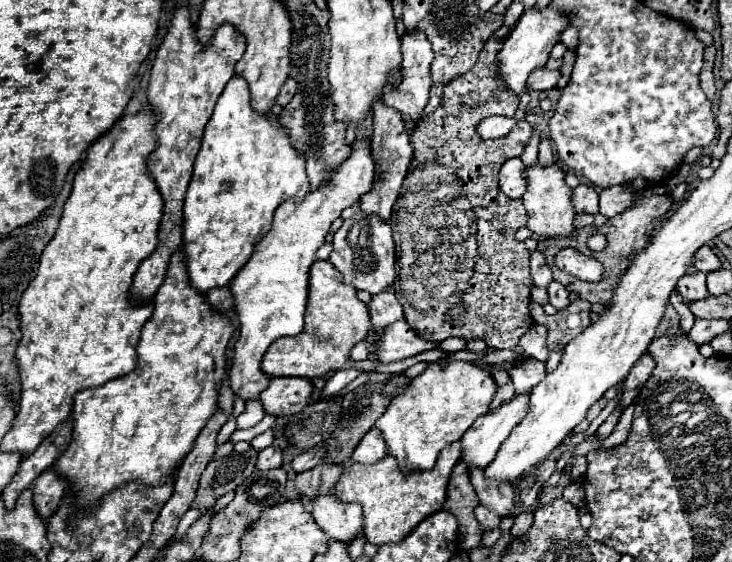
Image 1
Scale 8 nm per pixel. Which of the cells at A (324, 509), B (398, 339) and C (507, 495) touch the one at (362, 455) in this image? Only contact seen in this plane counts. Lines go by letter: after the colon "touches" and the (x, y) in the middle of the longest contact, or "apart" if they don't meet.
A: apart
B: apart
C: apart

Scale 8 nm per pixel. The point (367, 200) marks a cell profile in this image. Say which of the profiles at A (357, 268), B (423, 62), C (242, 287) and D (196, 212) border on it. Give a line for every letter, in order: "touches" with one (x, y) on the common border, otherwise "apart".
A: touches (374, 213)
B: touches (397, 111)
C: touches (374, 169)
D: apart

